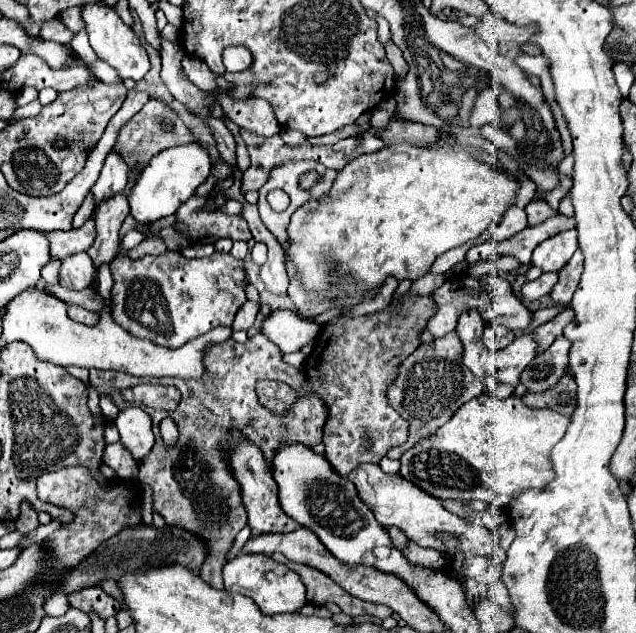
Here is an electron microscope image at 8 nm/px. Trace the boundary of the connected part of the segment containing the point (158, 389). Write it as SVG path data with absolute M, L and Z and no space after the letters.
M138 384L134 388L120 392L126 402L140 402L148 408L176 410L180 402L180 392L174 386L164 384Z

